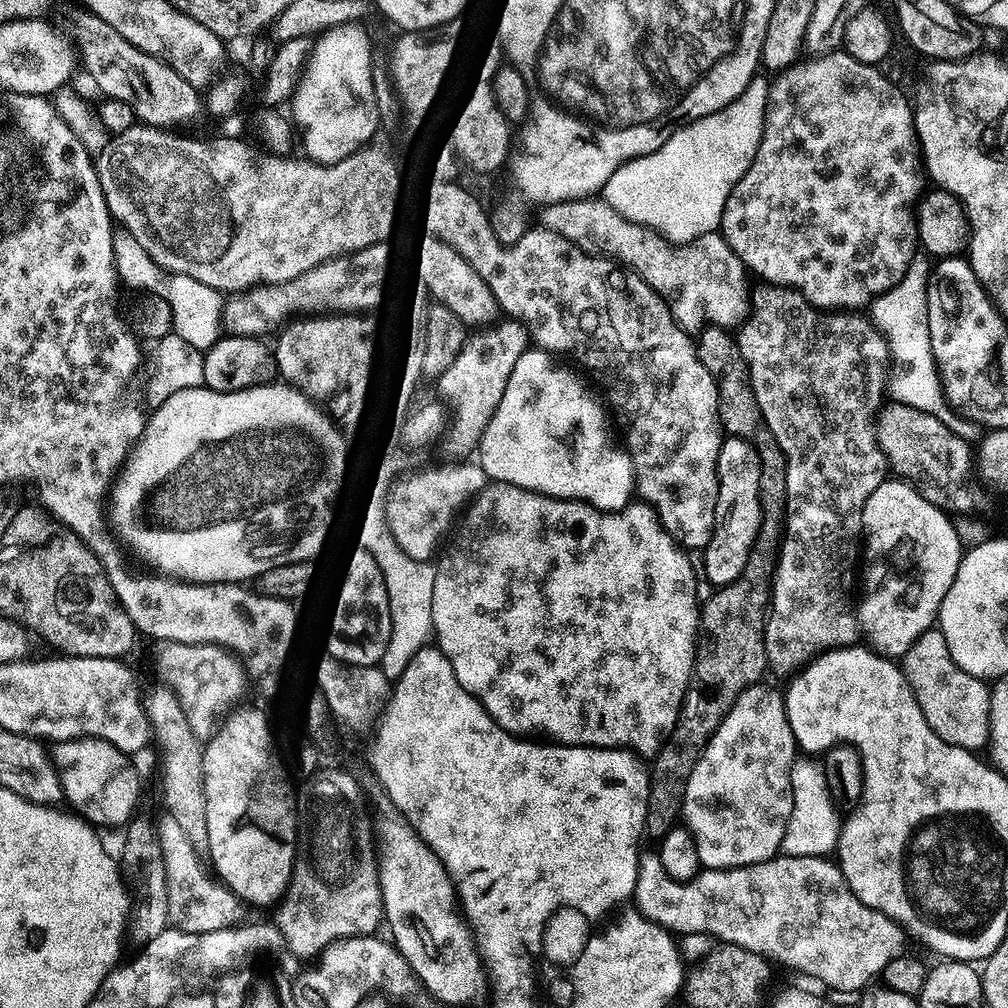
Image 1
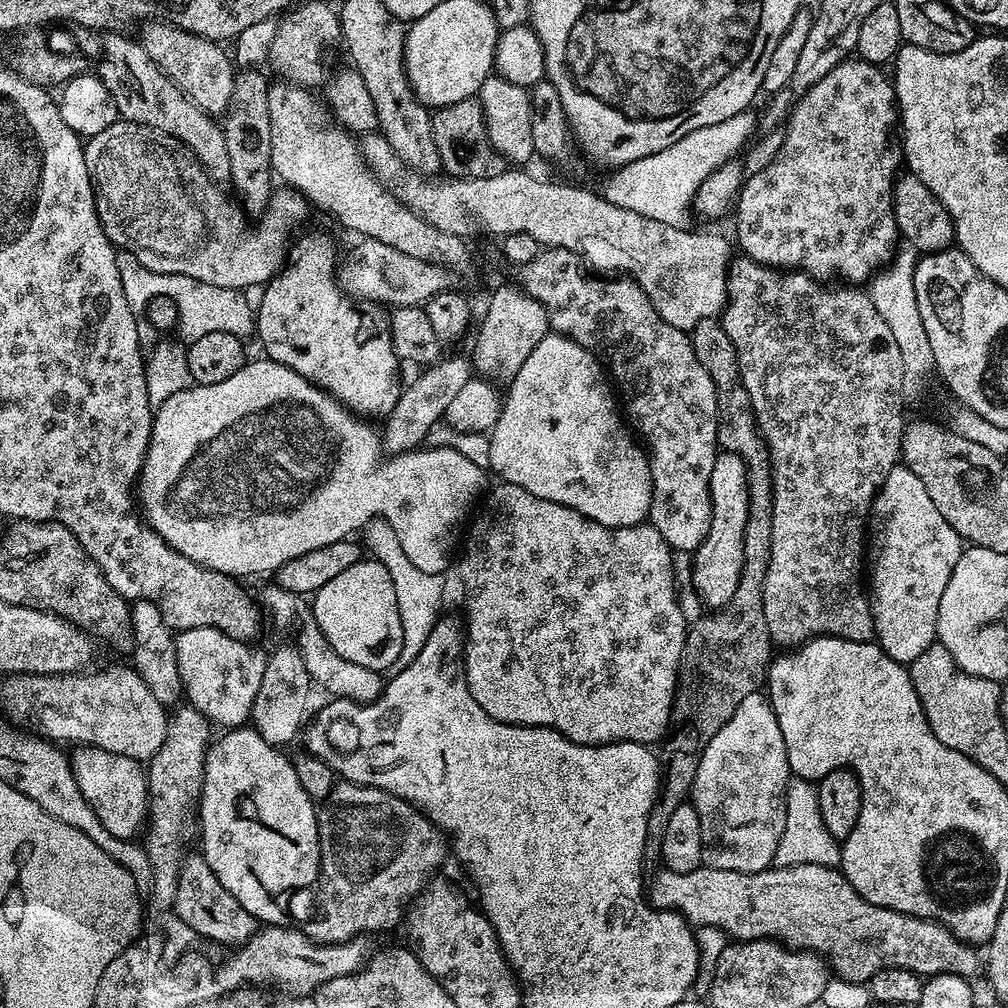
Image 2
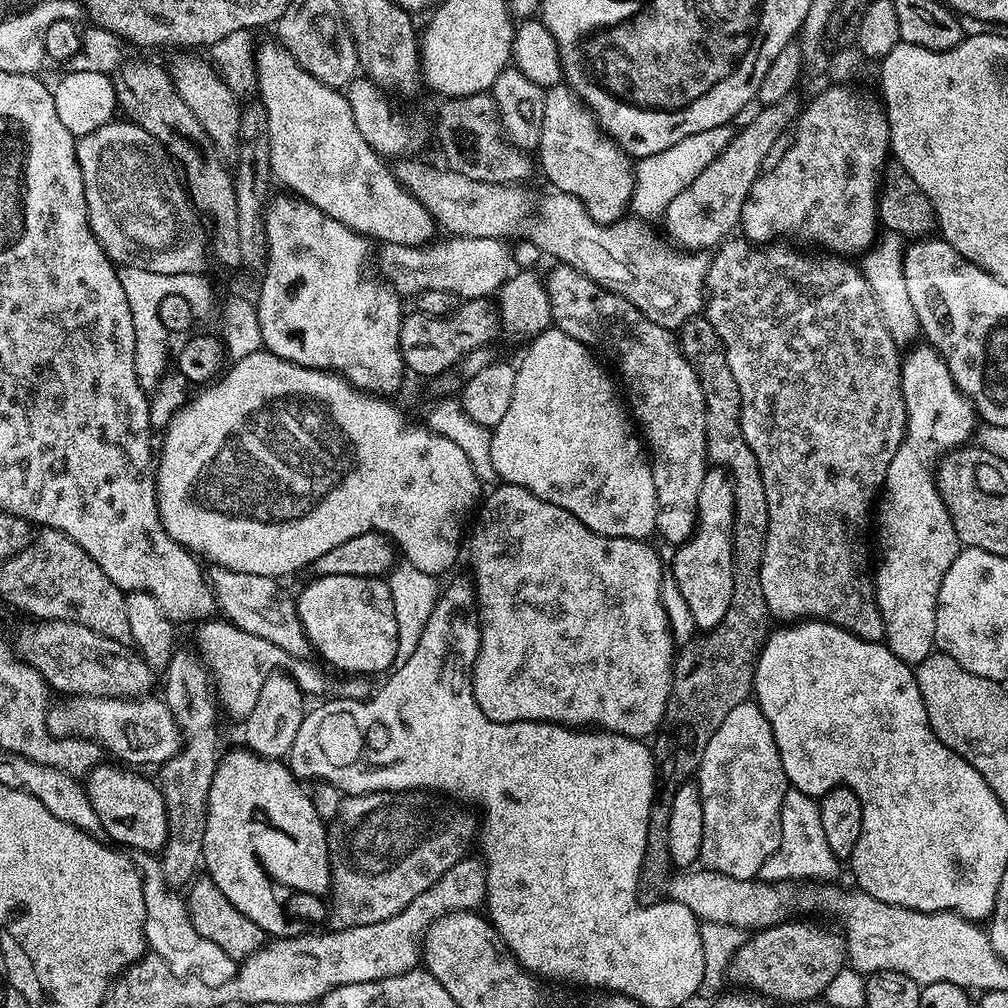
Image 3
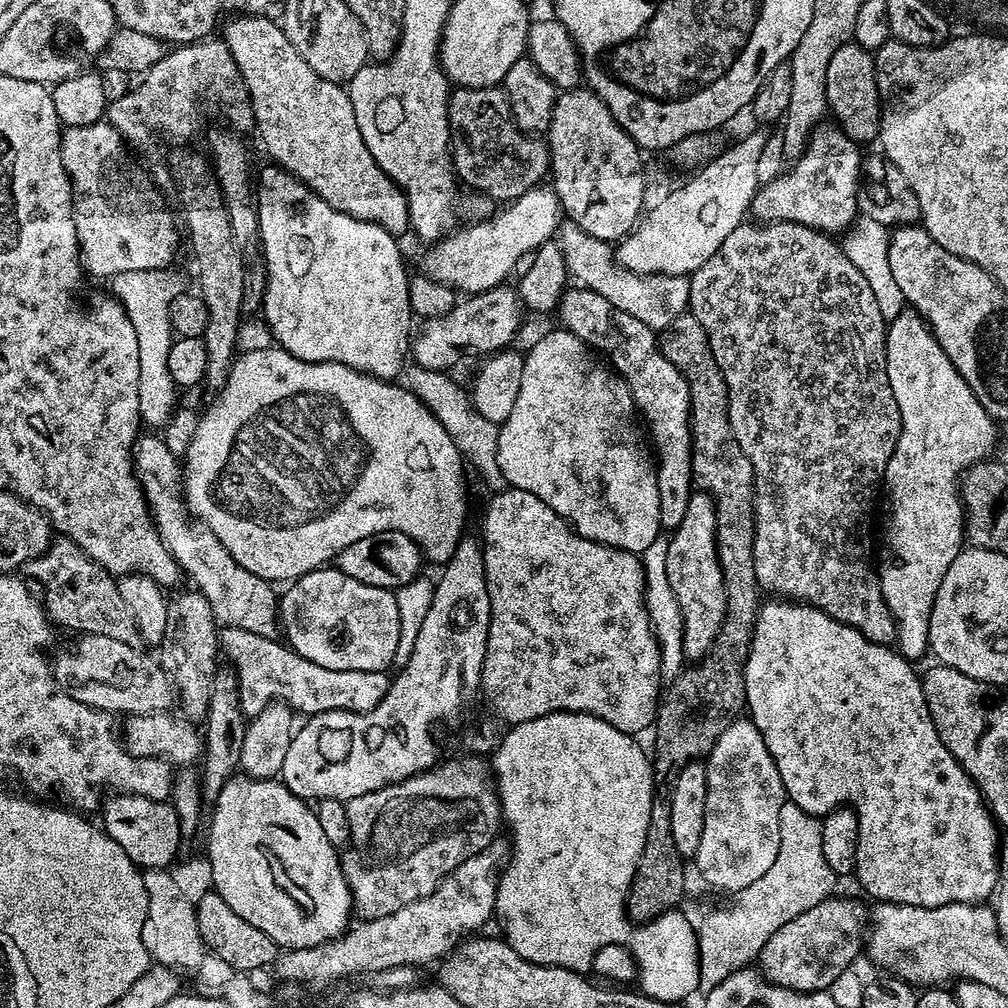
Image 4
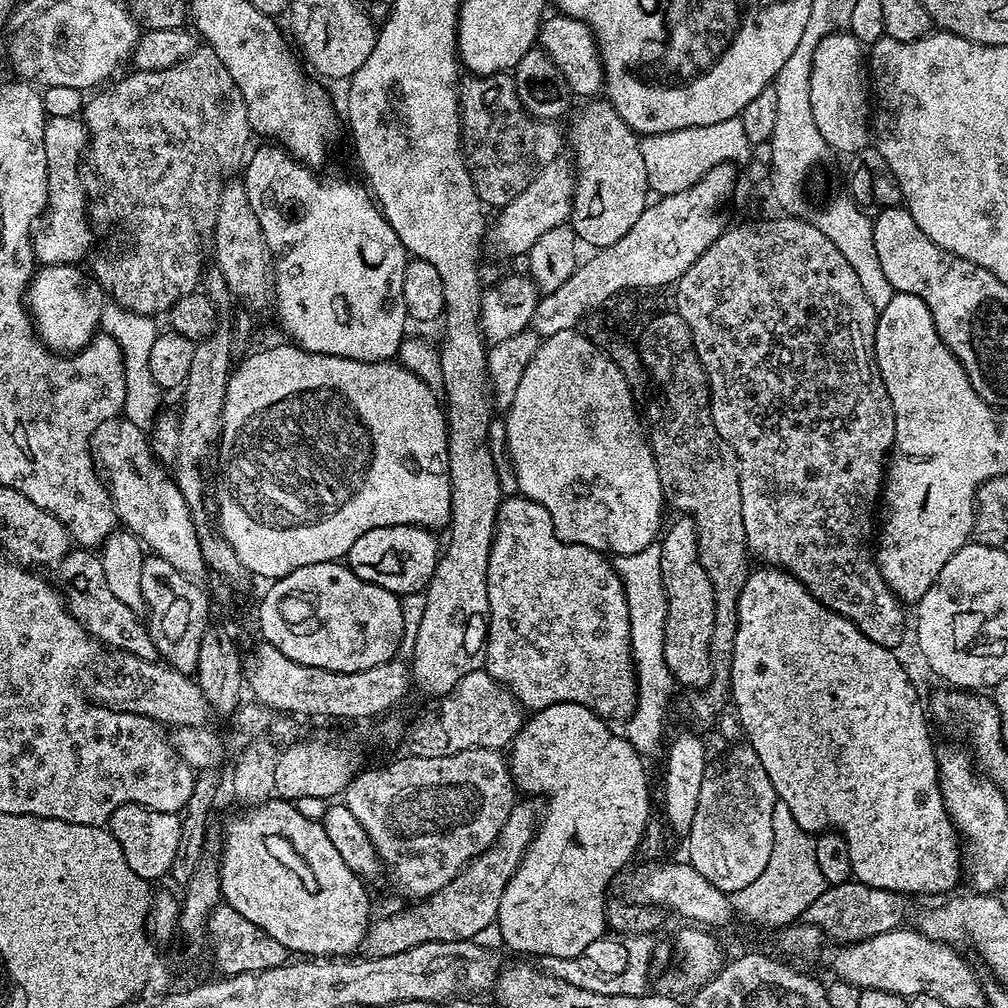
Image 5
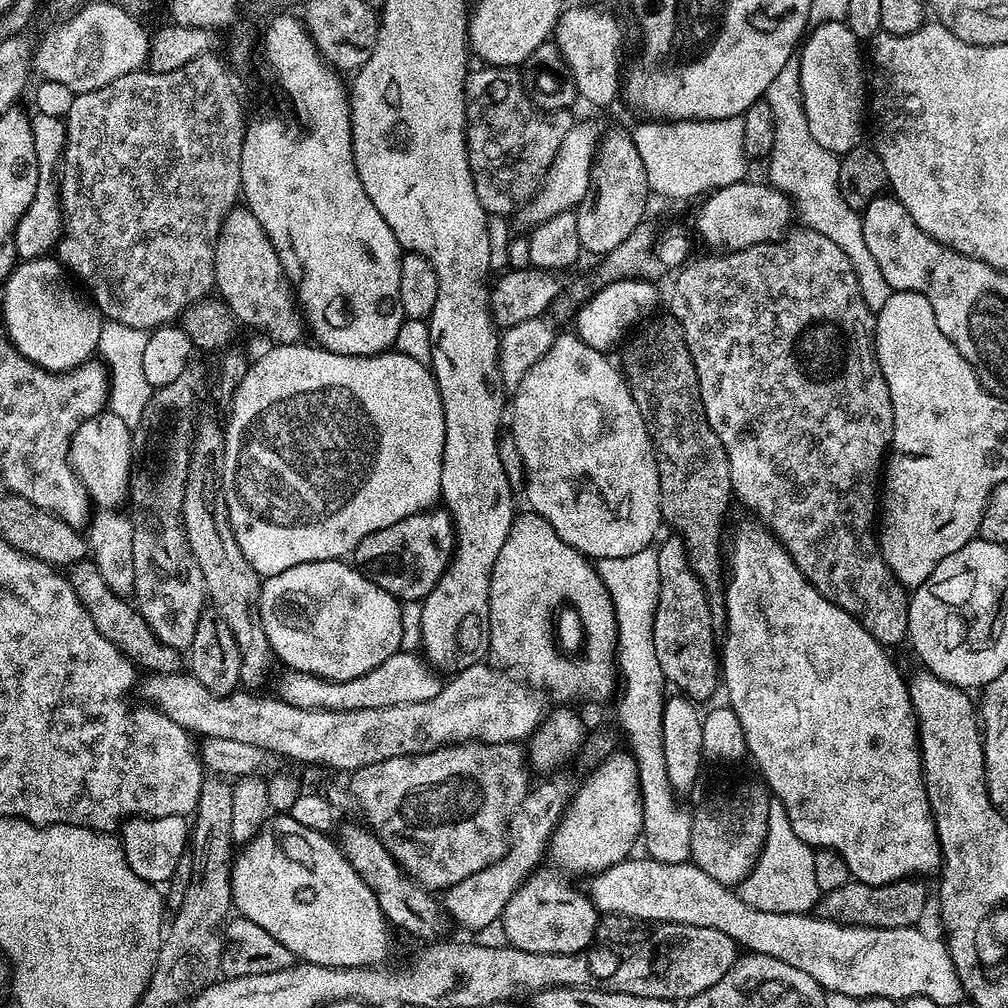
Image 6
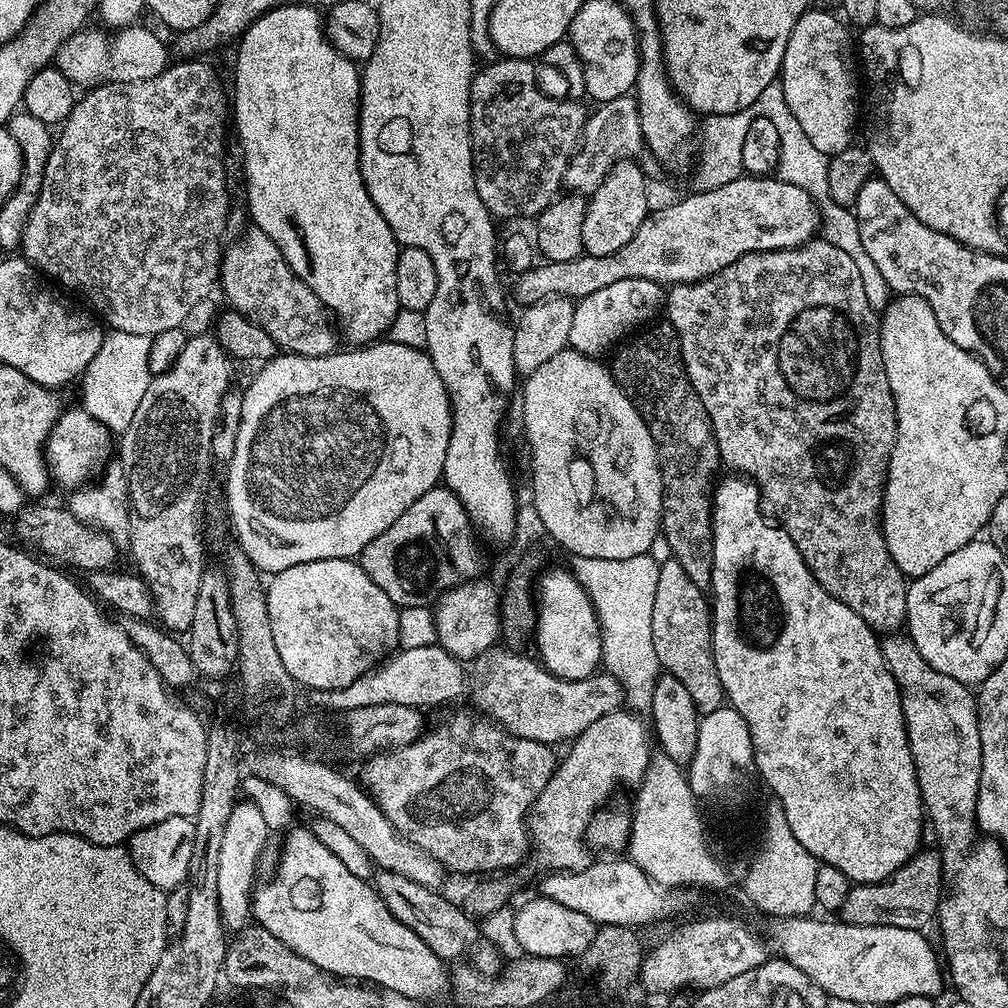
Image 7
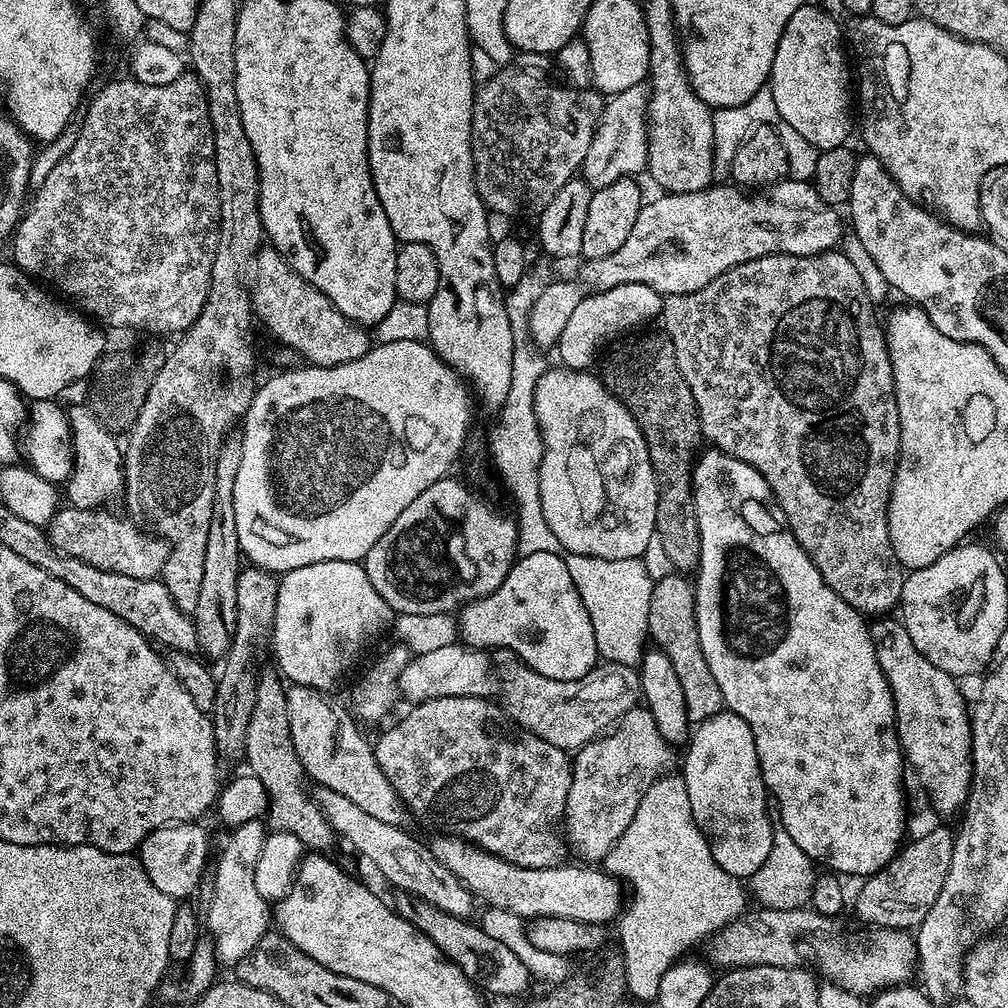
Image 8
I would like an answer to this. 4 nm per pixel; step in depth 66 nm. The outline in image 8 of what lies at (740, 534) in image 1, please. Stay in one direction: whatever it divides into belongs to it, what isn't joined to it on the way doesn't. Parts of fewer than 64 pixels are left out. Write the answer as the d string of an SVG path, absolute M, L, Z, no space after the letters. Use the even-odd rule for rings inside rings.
M671 574L653 583L647 635L674 665L674 674L678 674L678 682L682 682L682 694L686 694L686 712L693 725L725 711L722 690L718 690L718 682L714 682L714 674L710 674L710 666L706 666L706 654L702 654L696 621L696 589L691 579Z

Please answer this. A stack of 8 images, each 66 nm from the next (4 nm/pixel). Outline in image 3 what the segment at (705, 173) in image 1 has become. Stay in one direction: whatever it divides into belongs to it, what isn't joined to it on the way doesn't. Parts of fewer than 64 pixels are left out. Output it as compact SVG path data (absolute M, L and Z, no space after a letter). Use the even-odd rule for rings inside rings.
M728 126L702 130L702 134L690 134L690 138L682 138L682 142L670 146L670 150L643 157L634 168L636 181L632 191L631 211L640 218L663 217L670 202L677 198L680 191L690 186L710 162L714 162L723 153L733 135L733 129Z

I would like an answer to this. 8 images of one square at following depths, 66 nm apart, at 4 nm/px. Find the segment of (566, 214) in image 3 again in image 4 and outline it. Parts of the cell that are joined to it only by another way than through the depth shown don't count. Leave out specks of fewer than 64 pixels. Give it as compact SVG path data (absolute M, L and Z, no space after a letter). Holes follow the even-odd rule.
M571 222L561 223L558 229L558 243L565 258L567 275L577 285L602 294L606 302L614 305L619 312L638 318L638 322L646 322L646 326L662 330L670 326L674 318L683 316L689 311L690 286L687 275L640 275L631 272L617 263L613 245L609 241L594 238Z

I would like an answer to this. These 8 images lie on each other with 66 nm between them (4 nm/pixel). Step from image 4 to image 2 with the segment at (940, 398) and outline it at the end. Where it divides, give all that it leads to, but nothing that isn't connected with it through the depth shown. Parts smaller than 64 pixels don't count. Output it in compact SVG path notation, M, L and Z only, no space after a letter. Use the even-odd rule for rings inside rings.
M903 466L892 468L884 479L884 485L872 501L870 520L876 523L876 544L880 547L876 561L870 564L870 603L876 627L875 643L887 656L894 658L894 662L907 666L914 662L914 658L918 658L918 654L922 654L922 650L937 643L938 606L942 602L946 582L950 582L950 574L954 574L954 566L962 551L962 541L950 522L938 514L938 506L930 502L930 494L926 494L926 486L922 486L918 474Z

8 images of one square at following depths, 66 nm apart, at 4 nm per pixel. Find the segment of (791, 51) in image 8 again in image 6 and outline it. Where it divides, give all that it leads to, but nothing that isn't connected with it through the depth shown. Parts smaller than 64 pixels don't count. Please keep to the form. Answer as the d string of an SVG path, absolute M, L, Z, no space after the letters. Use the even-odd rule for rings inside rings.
M845 21L815 25L798 48L801 102L810 131L819 145L835 154L849 152L861 143L860 123L864 112L866 116L866 64L860 61L860 48L861 41Z

